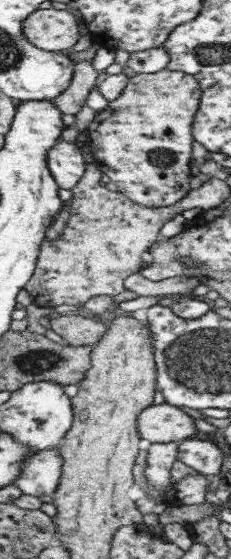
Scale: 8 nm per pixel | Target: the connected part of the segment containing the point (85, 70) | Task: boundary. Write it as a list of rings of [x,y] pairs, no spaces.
[[[92,59],[77,63],[75,77],[73,78],[70,88],[54,99],[54,102],[65,112],[65,114],[80,114],[83,104],[88,102],[88,96],[92,94],[98,76],[99,70],[94,69]]]

